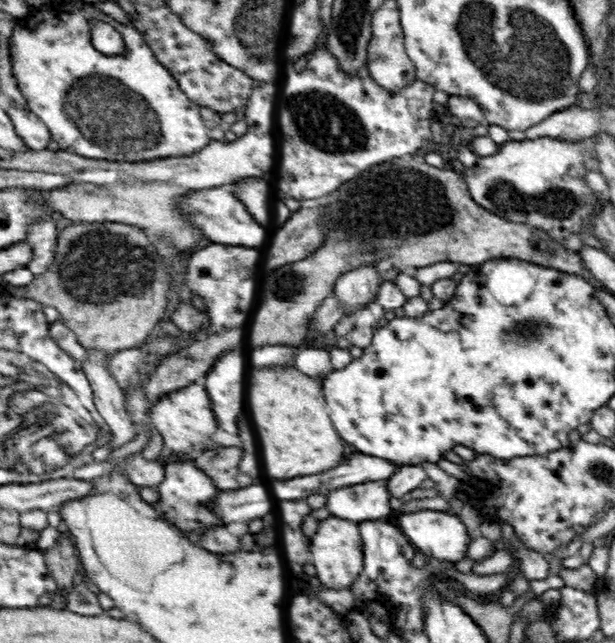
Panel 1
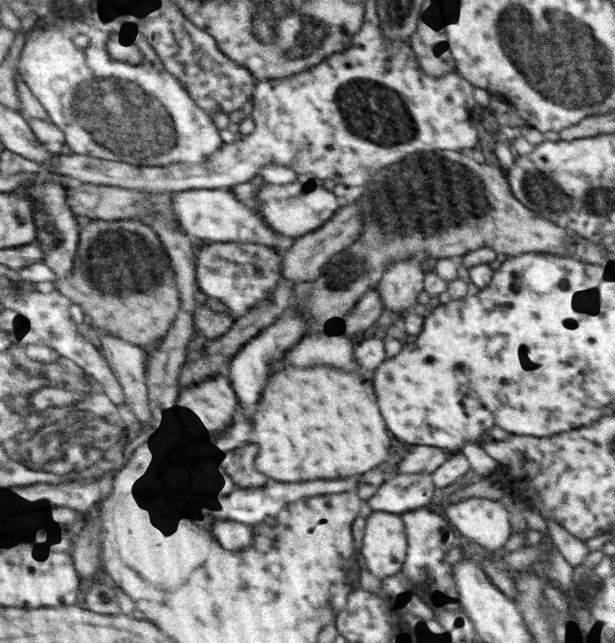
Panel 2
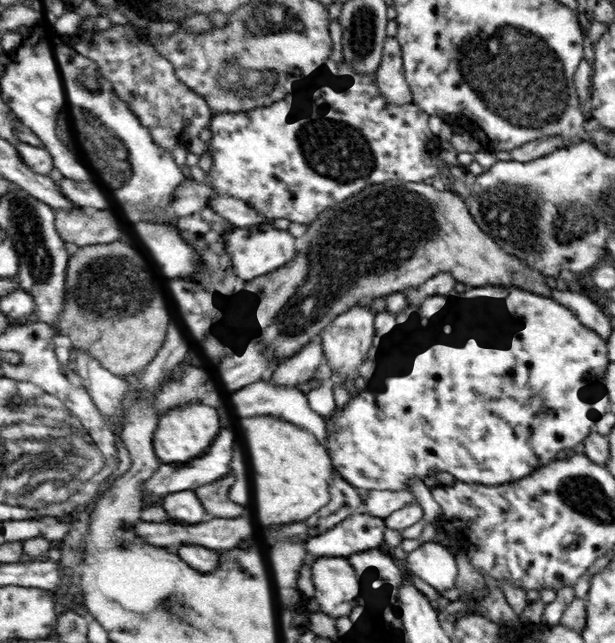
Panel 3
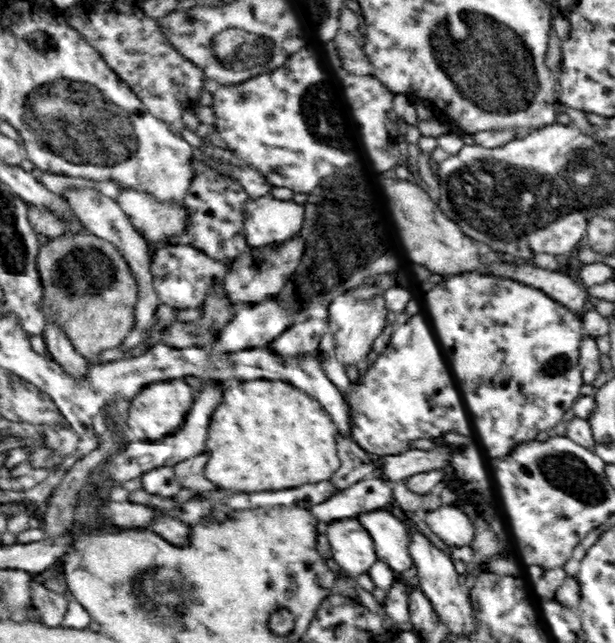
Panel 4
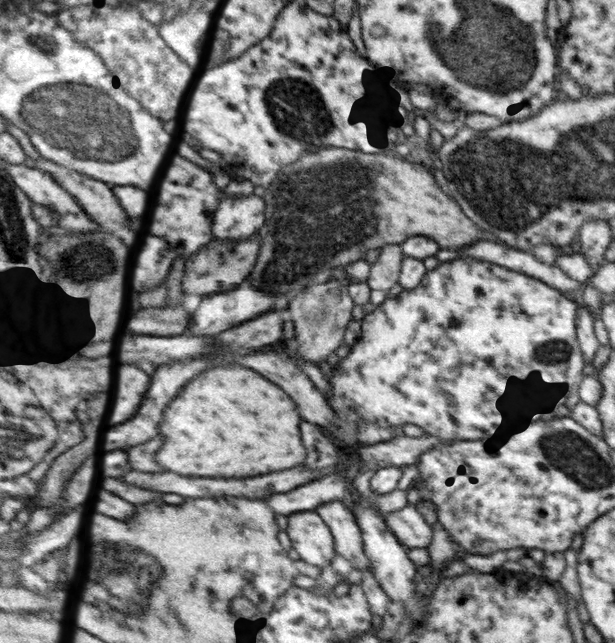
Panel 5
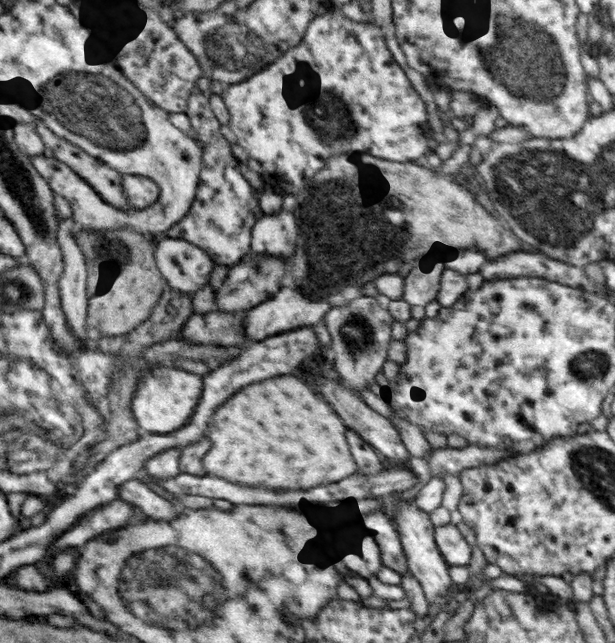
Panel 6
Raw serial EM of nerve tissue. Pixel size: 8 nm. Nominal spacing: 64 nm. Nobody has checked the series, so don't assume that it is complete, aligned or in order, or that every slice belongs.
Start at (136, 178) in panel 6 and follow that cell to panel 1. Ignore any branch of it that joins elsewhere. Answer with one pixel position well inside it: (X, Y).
(215, 212)

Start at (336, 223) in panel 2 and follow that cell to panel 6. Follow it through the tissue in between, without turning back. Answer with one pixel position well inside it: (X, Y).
(252, 281)

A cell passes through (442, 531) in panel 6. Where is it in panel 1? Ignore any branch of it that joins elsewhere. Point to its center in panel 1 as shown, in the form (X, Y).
(441, 537)

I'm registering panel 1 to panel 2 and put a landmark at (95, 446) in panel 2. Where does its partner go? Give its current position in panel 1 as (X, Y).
(68, 449)

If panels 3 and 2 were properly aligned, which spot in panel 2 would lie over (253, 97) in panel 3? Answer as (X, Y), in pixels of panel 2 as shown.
(291, 65)

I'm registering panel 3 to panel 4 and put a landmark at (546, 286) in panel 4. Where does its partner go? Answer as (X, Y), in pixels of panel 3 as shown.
(571, 306)

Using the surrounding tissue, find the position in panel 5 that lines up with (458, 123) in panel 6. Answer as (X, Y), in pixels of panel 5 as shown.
(421, 114)

